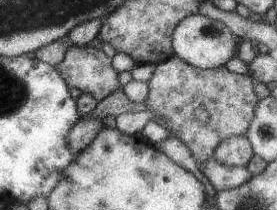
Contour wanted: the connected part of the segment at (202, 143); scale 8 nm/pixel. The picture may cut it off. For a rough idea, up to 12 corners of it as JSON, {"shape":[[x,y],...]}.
{"shape":[[156,63],[145,110],[196,165],[245,135],[253,78]]}

